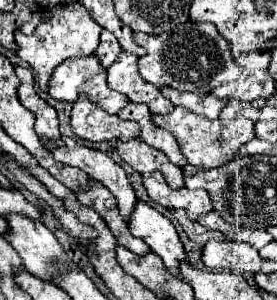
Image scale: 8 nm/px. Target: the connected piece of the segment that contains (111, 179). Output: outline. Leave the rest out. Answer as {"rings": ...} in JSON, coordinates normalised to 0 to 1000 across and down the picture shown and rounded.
{"rings":[[[227,457],[227,470],[235,470],[227,490],[199,490],[177,477],[162,477],[162,490],[184,497],[184,510],[206,537],[278,557],[278,563],[307,570],[329,597],[372,610],[415,650],[415,663],[430,677],[437,723],[466,737],[466,723],[495,683],[495,650],[487,650],[473,603],[458,597],[444,557],[422,550],[386,510],[300,490],[271,463]]]}

